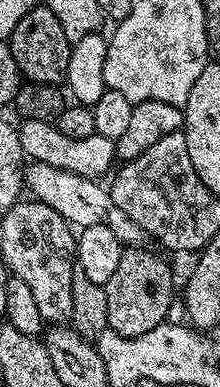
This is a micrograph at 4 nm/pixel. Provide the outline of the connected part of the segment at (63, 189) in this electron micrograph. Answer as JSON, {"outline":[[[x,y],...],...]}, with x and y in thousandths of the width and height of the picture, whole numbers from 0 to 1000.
{"outline":[[[141,419],[109,432],[105,473],[118,494],[155,514],[259,543],[259,553],[277,553],[300,563],[305,576],[345,592],[373,594],[405,584],[473,579],[495,584],[495,594],[514,594],[514,605],[532,605],[545,630],[564,636],[632,636],[655,628],[659,605],[641,594],[641,584],[623,584],[623,574],[605,574],[586,563],[586,553],[568,553],[568,543],[532,535],[500,494],[473,478],[464,486],[464,473],[445,463],[359,457],[350,450],[295,439],[245,437],[241,429]]]}

